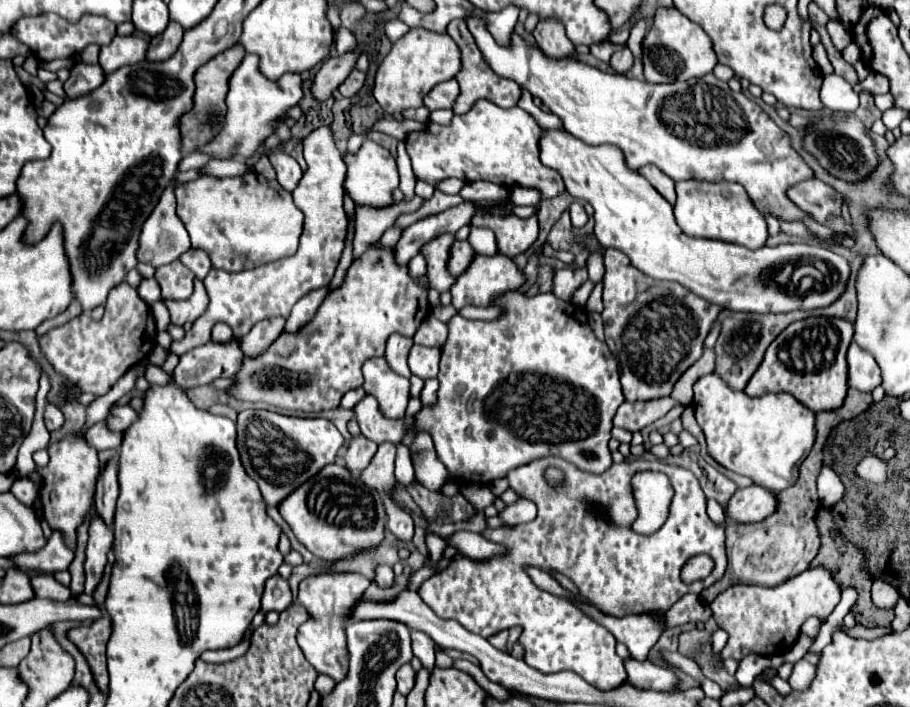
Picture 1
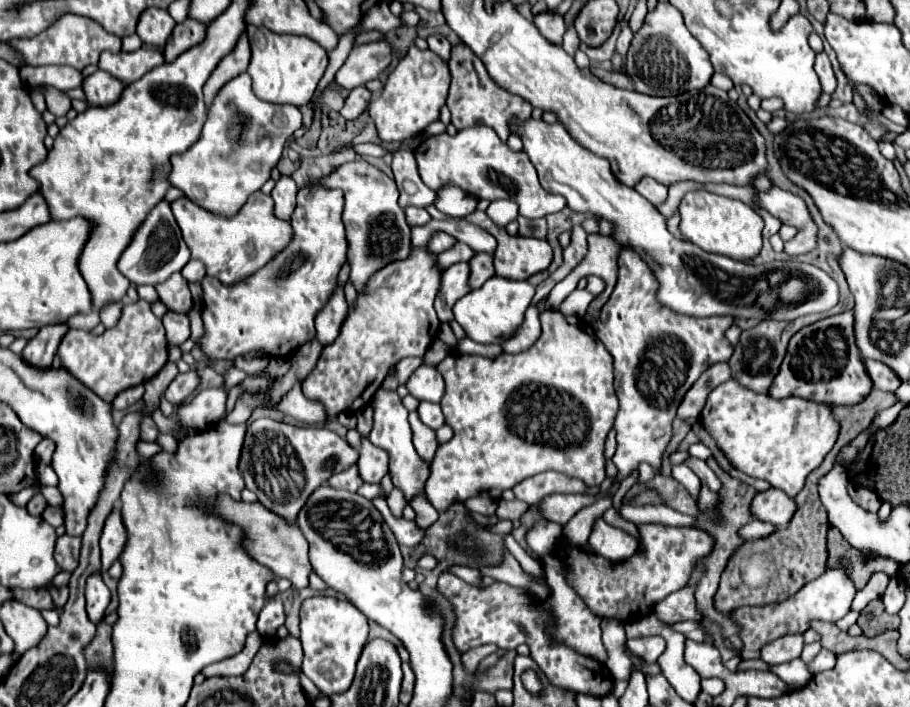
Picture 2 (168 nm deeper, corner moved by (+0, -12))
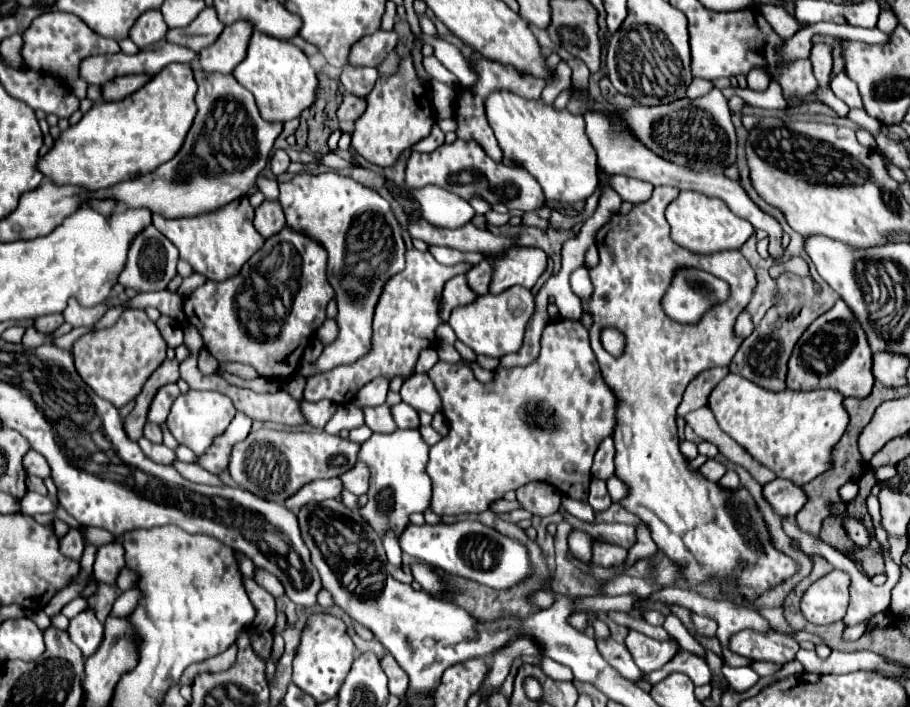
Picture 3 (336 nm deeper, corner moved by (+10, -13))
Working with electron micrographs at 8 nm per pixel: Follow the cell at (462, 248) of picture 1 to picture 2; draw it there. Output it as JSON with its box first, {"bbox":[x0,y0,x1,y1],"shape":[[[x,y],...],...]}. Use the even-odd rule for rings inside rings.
{"bbox":[470,254,494,288],"shape":[[[474,254],[470,260],[470,286],[480,288],[490,276],[494,276],[494,266],[492,266],[492,256],[490,254]]]}

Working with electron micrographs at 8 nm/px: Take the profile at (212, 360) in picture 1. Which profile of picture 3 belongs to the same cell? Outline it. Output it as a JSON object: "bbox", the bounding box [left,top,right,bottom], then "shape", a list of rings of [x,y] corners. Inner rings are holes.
{"bbox":[148,385,180,425],"shape":[[[164,385],[164,387],[156,393],[156,397],[154,397],[152,405],[150,405],[148,421],[162,425],[162,423],[166,421],[166,417],[168,417],[168,411],[170,411],[172,401],[174,401],[178,395],[180,395],[178,385]]]}

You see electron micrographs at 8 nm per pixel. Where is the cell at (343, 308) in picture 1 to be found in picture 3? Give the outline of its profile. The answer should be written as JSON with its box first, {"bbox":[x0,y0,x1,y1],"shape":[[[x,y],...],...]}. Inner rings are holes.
{"bbox":[304,249,472,403],"shape":[[[410,249],[406,251],[406,269],[394,275],[382,291],[374,313],[374,335],[372,349],[364,359],[358,359],[352,365],[340,365],[332,371],[312,375],[306,381],[304,399],[310,403],[318,403],[328,399],[332,403],[350,403],[354,395],[372,379],[384,377],[392,381],[394,377],[408,379],[414,375],[414,367],[422,349],[436,345],[436,329],[442,323],[438,307],[440,307],[440,291],[444,283],[456,275],[464,275],[472,269],[470,263],[458,263],[454,267],[440,265],[428,251]]]}

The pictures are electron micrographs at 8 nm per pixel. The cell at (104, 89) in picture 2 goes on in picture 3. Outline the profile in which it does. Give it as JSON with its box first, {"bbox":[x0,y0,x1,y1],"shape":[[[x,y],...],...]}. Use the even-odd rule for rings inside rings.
{"bbox":[102,75,152,101],"shape":[[[124,75],[124,77],[116,77],[110,83],[102,85],[102,97],[106,101],[120,101],[120,99],[128,97],[130,93],[138,91],[150,79],[152,79],[152,75]]]}

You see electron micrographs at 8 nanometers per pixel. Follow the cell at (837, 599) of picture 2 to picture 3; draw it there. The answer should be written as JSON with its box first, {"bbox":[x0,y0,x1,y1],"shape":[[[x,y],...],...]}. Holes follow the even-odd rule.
{"bbox":[802,571,850,625],"shape":[[[832,571],[818,579],[802,597],[802,613],[810,623],[830,625],[844,619],[848,607],[850,577],[844,571]]]}

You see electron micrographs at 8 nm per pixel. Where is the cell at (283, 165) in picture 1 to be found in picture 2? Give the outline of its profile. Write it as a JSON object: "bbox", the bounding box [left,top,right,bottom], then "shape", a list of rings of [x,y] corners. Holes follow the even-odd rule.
{"bbox":[272,176,298,220],"shape":[[[280,176],[280,180],[276,182],[276,186],[272,190],[274,212],[278,218],[286,220],[292,216],[292,212],[296,208],[296,192],[298,192],[298,186],[292,180],[292,176]]]}

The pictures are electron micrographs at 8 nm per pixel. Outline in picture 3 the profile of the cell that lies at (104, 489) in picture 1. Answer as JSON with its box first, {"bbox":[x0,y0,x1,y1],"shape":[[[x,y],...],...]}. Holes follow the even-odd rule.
{"bbox":[94,543,124,585],"shape":[[[110,543],[98,547],[96,563],[94,563],[94,577],[100,583],[116,585],[120,571],[124,569],[124,547],[122,543]]]}

